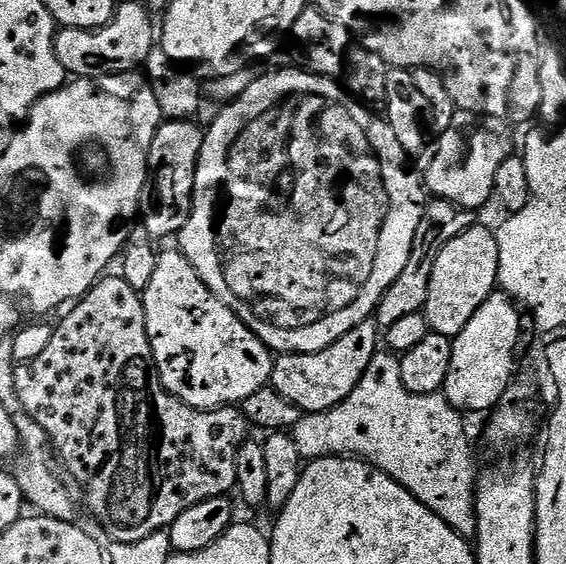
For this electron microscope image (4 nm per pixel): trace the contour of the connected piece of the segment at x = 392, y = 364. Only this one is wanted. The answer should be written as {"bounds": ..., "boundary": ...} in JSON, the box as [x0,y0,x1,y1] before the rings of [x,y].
{"bounds":[289,351,477,537],"boundary":[[[390,351],[376,352],[361,382],[336,408],[306,413],[289,435],[297,442],[304,461],[326,456],[366,460],[409,490],[458,536],[474,537],[477,471],[463,425],[464,413],[457,411],[442,391],[413,394],[405,390],[399,361],[400,357]]]}

